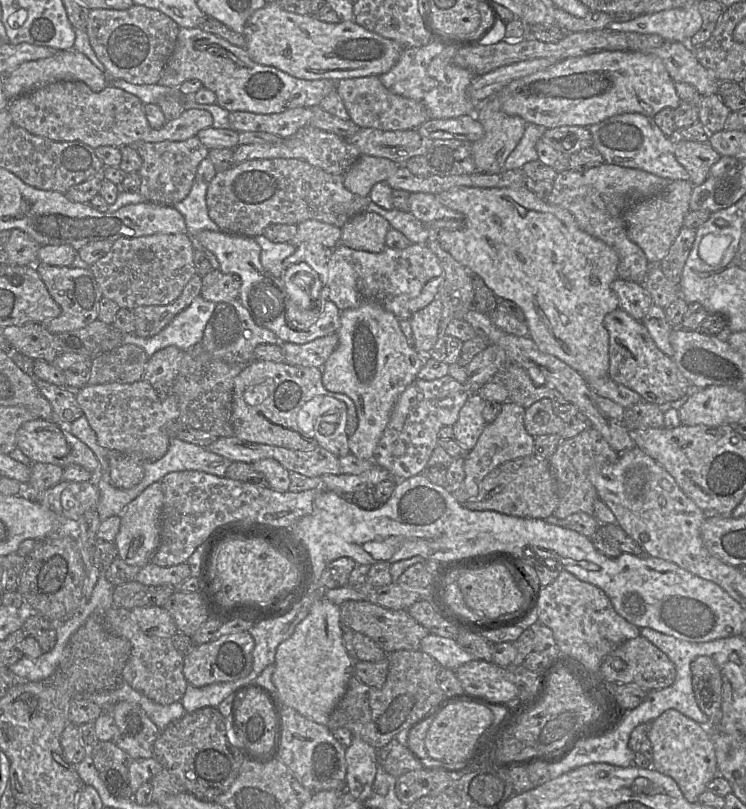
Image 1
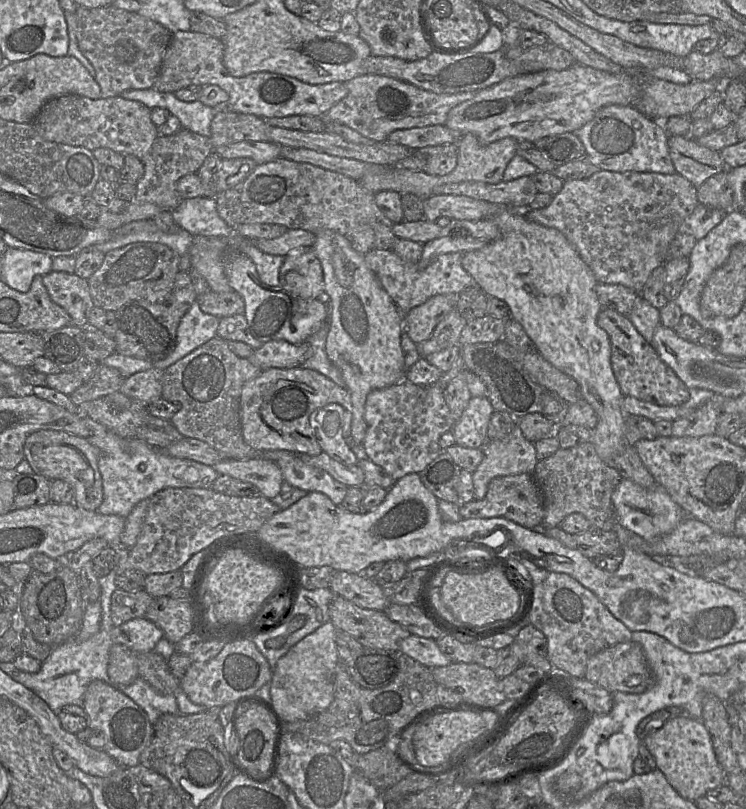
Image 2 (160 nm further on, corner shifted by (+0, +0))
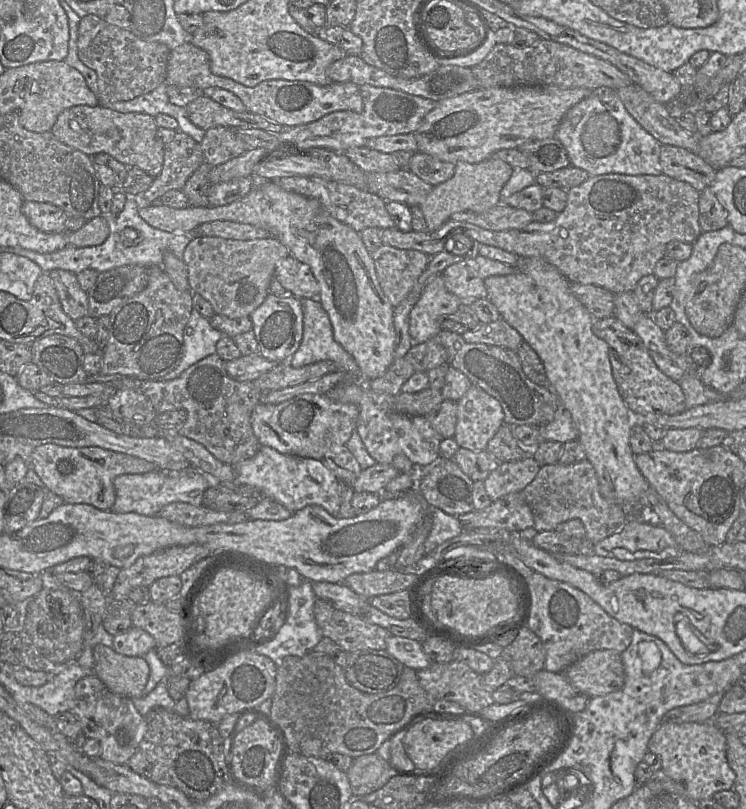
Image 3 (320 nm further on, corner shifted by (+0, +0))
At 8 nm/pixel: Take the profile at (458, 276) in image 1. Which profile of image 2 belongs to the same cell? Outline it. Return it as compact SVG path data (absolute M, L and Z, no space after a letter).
M454 307L435 327L431 336L426 341L417 345L420 357L426 358L432 353L459 345L461 332L467 323L467 320Z

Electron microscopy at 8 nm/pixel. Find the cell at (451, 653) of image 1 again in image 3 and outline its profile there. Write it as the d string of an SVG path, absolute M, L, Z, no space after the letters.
M390 635L387 638L386 650L404 666L415 671L425 669L431 665L431 661L424 653L422 644L419 641Z

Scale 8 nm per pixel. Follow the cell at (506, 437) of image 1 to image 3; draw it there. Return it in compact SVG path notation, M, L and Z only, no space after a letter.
M529 454L525 458L512 462L499 462L496 468L483 481L485 490L492 501L514 492L521 492L533 481L540 469L534 457Z

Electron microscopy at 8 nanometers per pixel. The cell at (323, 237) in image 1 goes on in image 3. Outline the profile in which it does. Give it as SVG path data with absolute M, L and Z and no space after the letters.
M195 236L183 252L183 263L192 293L207 300L215 314L228 318L250 317L270 293L276 265L290 255L278 239L231 240L220 237Z

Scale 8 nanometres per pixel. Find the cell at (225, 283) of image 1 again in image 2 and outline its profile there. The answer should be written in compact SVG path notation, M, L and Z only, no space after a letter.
M208 290L197 297L202 312L211 314L219 319L237 314L244 315L245 307L241 295L235 290L214 292Z

